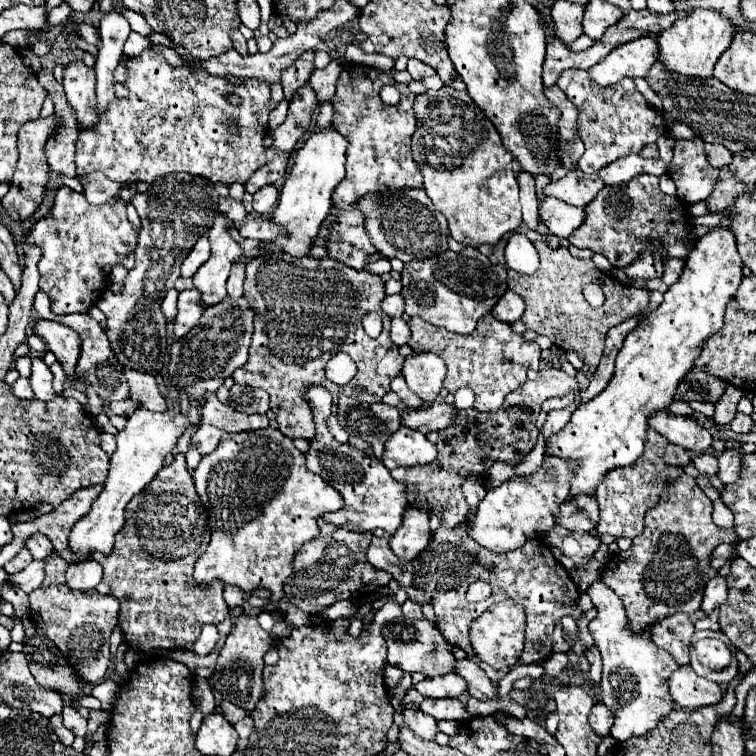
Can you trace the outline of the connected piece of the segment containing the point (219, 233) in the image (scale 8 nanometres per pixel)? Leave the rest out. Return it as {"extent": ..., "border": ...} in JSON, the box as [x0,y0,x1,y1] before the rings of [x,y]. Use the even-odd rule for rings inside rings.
{"extent":[193,215,243,307],"border":[[[225,215],[215,217],[213,227],[207,231],[211,257],[193,275],[193,285],[201,293],[199,303],[205,307],[219,303],[227,295],[225,281],[229,277],[229,269],[235,261],[241,261],[243,257],[243,249],[231,239],[231,235],[227,233],[227,225],[229,219]]]}

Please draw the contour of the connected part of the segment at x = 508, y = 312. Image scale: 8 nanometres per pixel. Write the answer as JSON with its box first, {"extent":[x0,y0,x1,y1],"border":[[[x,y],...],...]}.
{"extent":[491,291,525,323],"border":[[[507,291],[507,293],[499,299],[499,303],[491,309],[491,315],[493,315],[495,319],[499,319],[499,321],[513,323],[513,321],[521,319],[523,311],[525,311],[525,301],[523,301],[517,293]]]}

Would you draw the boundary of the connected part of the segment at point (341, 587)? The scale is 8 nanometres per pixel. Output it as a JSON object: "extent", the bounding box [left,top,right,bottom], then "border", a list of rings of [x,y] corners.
{"extent":[283,517,391,613],"border":[[[321,517],[317,519],[321,533],[305,543],[293,559],[293,573],[285,579],[283,589],[295,607],[307,611],[307,613],[317,613],[325,607],[331,607],[333,603],[341,599],[359,599],[373,595],[379,587],[389,585],[391,575],[387,571],[377,571],[369,561],[365,559],[367,555],[367,545],[371,541],[371,533],[357,533],[349,531],[347,527],[337,527]]]}

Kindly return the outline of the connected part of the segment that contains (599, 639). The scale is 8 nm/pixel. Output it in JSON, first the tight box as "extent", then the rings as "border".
{"extent":[587,579,679,743],"border":[[[601,579],[593,581],[587,589],[587,595],[591,597],[591,601],[597,607],[597,617],[589,623],[589,631],[595,639],[595,645],[601,651],[603,657],[603,677],[599,683],[599,697],[601,701],[609,707],[609,711],[613,713],[613,727],[611,727],[611,737],[619,743],[631,739],[631,737],[639,737],[643,733],[647,733],[647,729],[653,729],[659,723],[659,717],[671,713],[671,709],[675,709],[675,701],[669,695],[669,675],[679,667],[679,663],[661,647],[657,647],[651,639],[651,633],[635,633],[631,631],[627,625],[627,615],[625,615],[625,607],[621,603],[621,599],[611,593],[611,589],[607,589],[607,585],[603,585]]]}

